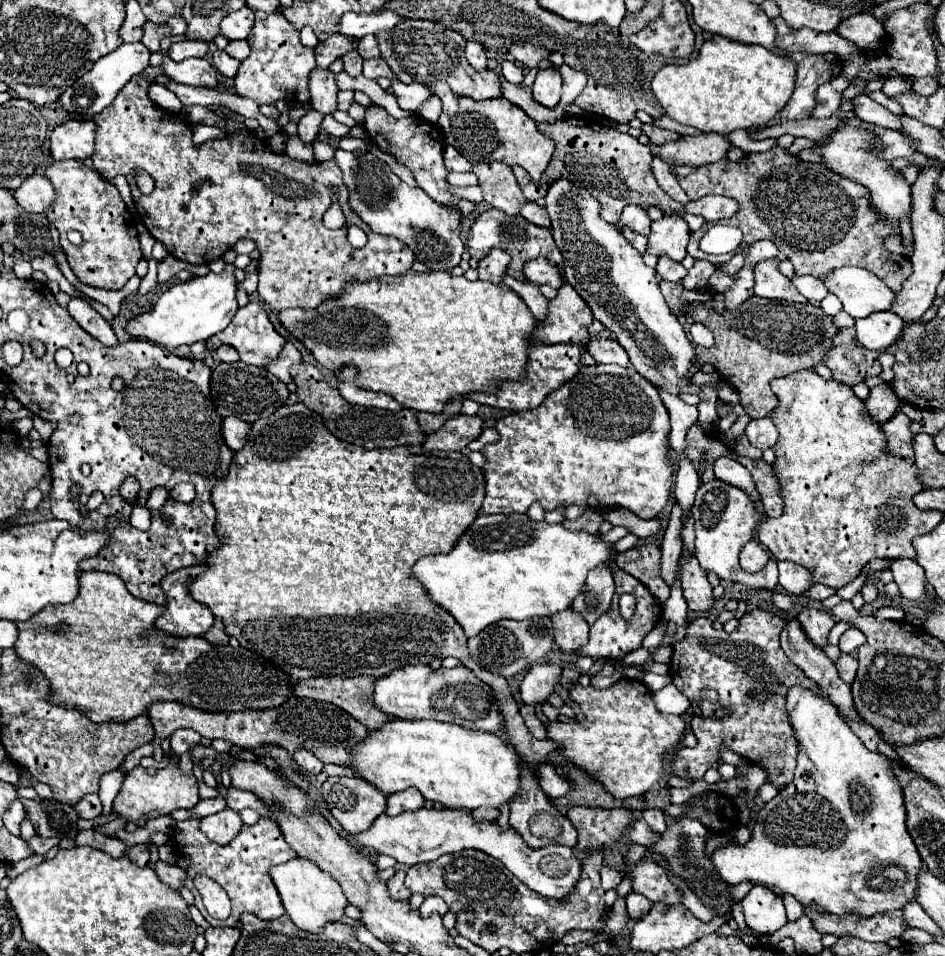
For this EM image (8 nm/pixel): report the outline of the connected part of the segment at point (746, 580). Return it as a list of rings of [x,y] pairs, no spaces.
[[[721,479],[707,481],[699,487],[695,495],[695,505],[693,505],[693,517],[695,517],[695,557],[699,559],[701,567],[705,571],[713,571],[719,575],[719,579],[725,581],[735,581],[743,583],[753,589],[775,589],[778,588],[777,561],[769,560],[761,571],[751,574],[745,573],[739,565],[739,551],[741,545],[753,539],[763,515],[751,501],[751,497],[735,487],[729,485]]]

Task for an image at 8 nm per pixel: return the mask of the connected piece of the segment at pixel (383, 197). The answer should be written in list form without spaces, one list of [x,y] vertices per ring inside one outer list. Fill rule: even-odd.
[[[337,149],[335,163],[339,165],[343,183],[349,191],[349,207],[371,227],[371,231],[397,237],[415,253],[417,261],[429,265],[433,271],[449,271],[459,265],[463,243],[459,239],[461,223],[455,211],[447,211],[447,207],[435,203],[425,191],[419,191],[419,187],[405,185],[391,167],[373,153],[357,157],[355,153]]]

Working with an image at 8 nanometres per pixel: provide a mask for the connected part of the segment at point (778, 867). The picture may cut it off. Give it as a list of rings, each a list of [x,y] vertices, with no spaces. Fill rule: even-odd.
[[[793,685],[787,693],[787,713],[799,745],[795,777],[759,809],[747,843],[739,845],[735,841],[735,829],[727,831],[729,843],[717,847],[711,855],[719,877],[727,885],[739,885],[743,881],[761,883],[777,893],[789,893],[803,907],[821,913],[843,915],[857,911],[863,917],[871,917],[875,913],[903,909],[915,897],[921,857],[907,831],[903,793],[889,769],[889,761],[863,745],[839,709],[821,691]]]

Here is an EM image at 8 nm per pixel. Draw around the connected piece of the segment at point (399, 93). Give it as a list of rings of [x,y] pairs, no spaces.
[[[393,81],[393,95],[397,97],[397,103],[401,109],[407,109],[407,111],[415,111],[419,109],[429,97],[433,97],[433,91],[423,85],[423,83],[411,83],[411,85],[403,85],[399,81]]]

